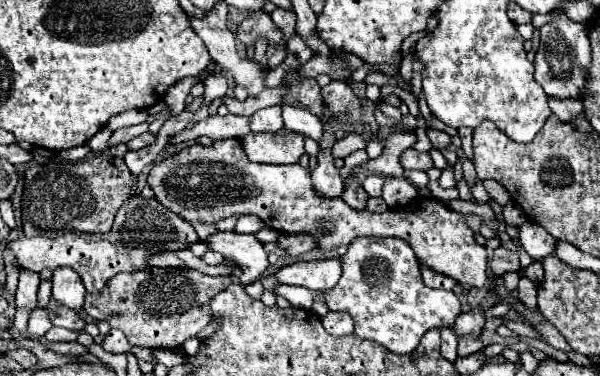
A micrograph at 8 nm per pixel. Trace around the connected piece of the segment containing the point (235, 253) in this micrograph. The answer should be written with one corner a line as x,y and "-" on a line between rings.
217,232
209,238
205,238
203,242
207,242
211,246
211,250
223,254
227,260
235,262
243,270
243,274
239,278
243,284
255,282
269,268
267,252
263,250
261,242
251,234

